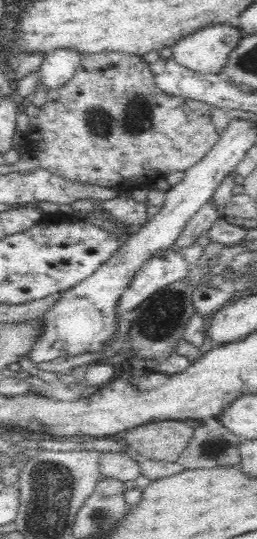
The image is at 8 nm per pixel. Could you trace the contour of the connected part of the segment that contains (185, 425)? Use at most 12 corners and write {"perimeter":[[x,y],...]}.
{"perimeter":[[188,421],[136,426],[118,436],[148,459],[175,463]]}

